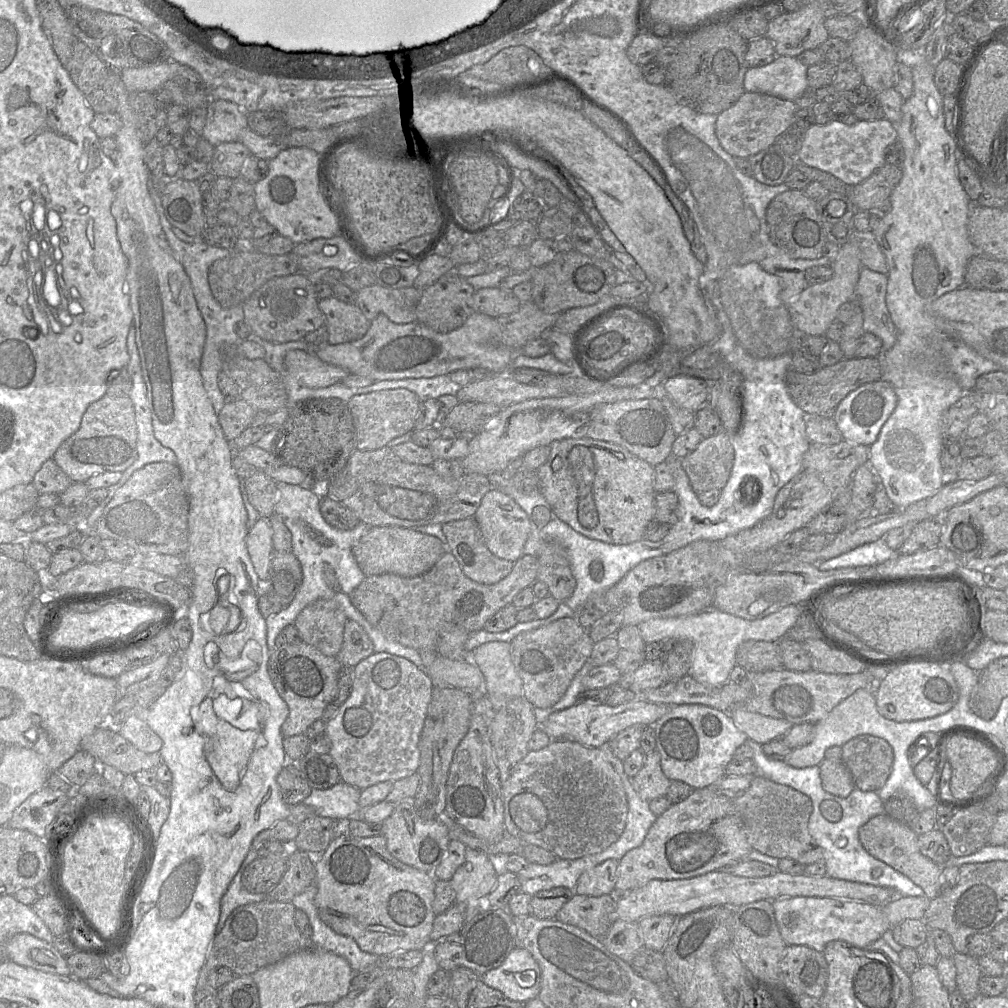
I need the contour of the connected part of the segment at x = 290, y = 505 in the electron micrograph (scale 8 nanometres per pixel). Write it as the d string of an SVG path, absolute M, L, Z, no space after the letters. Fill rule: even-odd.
M278 484L278 497L275 504L275 514L282 520L291 533L291 552L295 555L302 568L302 583L294 599L285 609L265 619L267 626L267 646L269 651L274 649L277 635L287 625L294 624L297 615L309 604L320 599L332 599L341 608L347 620L357 622L367 633L374 652L385 652L403 657L412 662L416 667L423 669L423 662L419 652L415 649L405 647L398 642L388 640L379 630L371 626L363 615L353 606L350 601L350 593L366 577L352 554L352 547L365 535L369 526L359 523L351 530L338 530L329 526L322 518L319 511L320 496L296 485ZM333 569L340 584L340 591L335 592L326 585L324 571Z

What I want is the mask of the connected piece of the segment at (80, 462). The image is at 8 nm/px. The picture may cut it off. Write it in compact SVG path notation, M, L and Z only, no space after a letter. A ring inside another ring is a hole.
M110 385L105 395L89 405L78 430L56 450L53 460L74 483L85 483L90 477L104 472L124 472L137 458L137 429L134 406L130 396L117 395Z

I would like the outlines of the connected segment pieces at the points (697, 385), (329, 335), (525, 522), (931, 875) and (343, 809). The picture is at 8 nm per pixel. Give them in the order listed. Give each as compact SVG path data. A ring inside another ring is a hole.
M676 374L664 382L667 394L681 408L696 412L704 406L707 386L700 378L689 374Z
M334 297L318 300L318 308L325 318L326 343L331 345L362 338L370 321L354 303L345 303Z
M490 489L482 498L473 517L480 528L484 542L496 557L510 562L517 561L522 555L531 526L525 511L508 495Z
M882 813L869 819L858 831L864 849L875 858L907 876L923 889L929 899L937 897L943 889L942 866L924 856L918 846L918 836L909 825L898 822Z
M340 781L329 789L312 789L303 804L314 808L321 817L349 819L360 809L360 792L359 788Z

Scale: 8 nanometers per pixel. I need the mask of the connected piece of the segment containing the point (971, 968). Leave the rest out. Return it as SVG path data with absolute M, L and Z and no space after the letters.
M956 952L952 960L956 967L956 989L965 1001L972 1001L979 994L979 979L982 976L977 958L969 953Z

